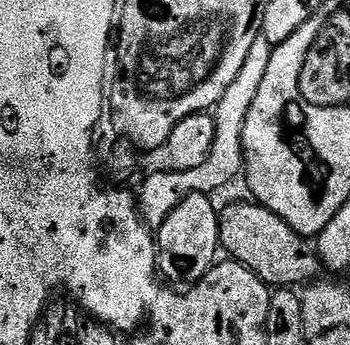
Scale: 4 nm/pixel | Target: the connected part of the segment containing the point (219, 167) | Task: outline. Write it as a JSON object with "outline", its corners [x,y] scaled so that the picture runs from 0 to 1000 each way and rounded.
{"outline":[[[746,101],[723,125],[689,206],[677,206],[677,229],[654,241],[643,275],[631,275],[626,301],[609,319],[614,345],[614,400],[609,403],[609,438],[597,461],[586,461],[569,484],[549,496],[506,499],[469,490],[460,501],[429,499],[409,536],[409,548],[391,562],[391,588],[400,617],[409,620],[417,646],[437,664],[449,664],[469,646],[474,629],[497,606],[526,565],[551,557],[611,562],[609,554],[654,533],[683,501],[697,499],[694,484],[694,371],[700,368],[700,333],[711,333],[711,310],[723,310],[723,287],[734,287],[734,252],[746,252],[746,229],[757,229],[757,206],[769,197],[769,171],[780,133]]]}

